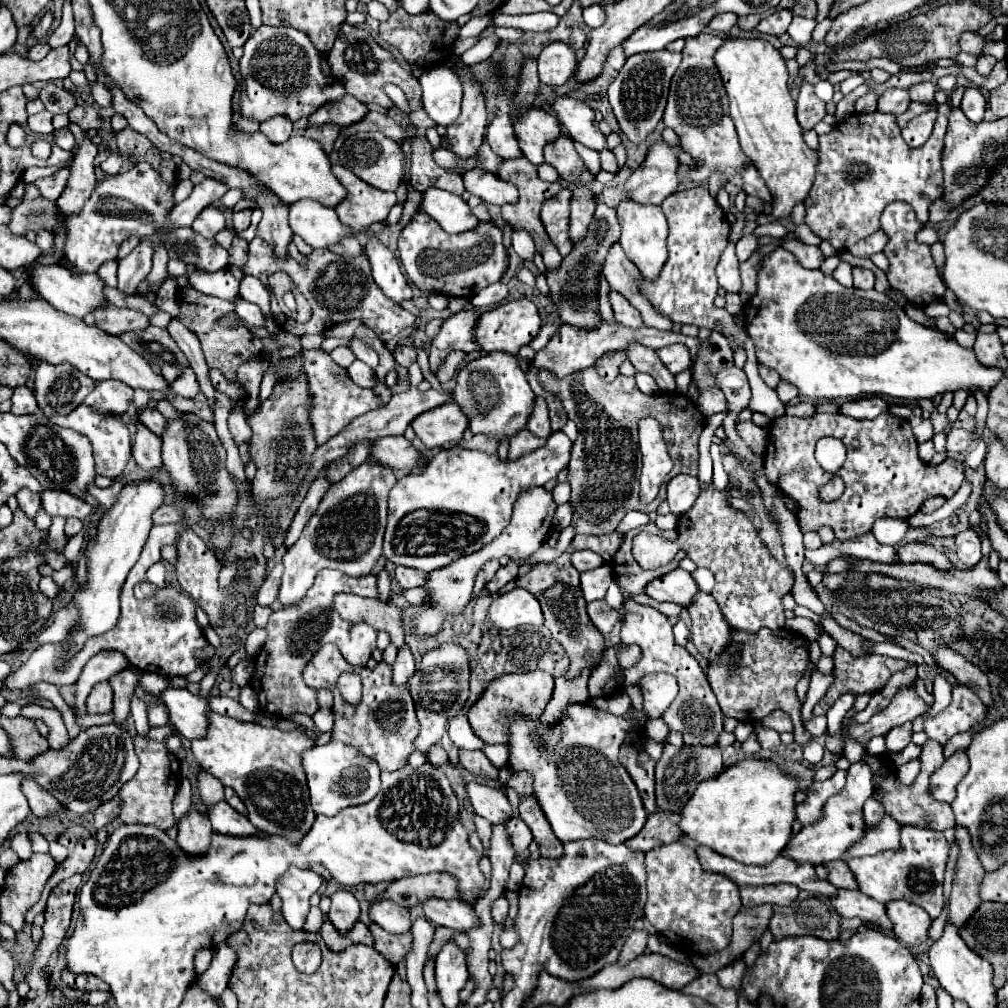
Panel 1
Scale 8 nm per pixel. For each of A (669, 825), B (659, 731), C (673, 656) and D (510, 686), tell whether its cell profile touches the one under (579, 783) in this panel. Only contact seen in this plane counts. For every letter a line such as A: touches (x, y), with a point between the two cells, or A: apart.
A: touches (639, 831)
B: touches (652, 718)
C: touches (642, 694)
D: touches (512, 721)

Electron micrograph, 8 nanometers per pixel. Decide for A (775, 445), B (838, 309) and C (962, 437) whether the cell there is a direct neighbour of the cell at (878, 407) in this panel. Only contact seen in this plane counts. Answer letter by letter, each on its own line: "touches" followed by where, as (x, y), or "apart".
A: touches (862, 418)
B: touches (866, 396)
C: apart

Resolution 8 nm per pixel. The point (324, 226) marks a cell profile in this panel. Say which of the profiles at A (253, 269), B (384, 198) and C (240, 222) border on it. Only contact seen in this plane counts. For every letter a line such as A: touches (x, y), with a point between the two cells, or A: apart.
A: touches (321, 248)
B: touches (342, 224)
C: apart

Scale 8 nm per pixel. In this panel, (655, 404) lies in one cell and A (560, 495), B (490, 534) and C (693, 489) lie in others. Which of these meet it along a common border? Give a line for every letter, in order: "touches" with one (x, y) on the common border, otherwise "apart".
A: touches (570, 489)
B: touches (570, 454)
C: touches (671, 478)

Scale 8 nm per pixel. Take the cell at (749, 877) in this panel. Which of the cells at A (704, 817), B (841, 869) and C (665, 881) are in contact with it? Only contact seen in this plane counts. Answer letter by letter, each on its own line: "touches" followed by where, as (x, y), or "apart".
A: touches (737, 860)
B: touches (833, 884)
C: touches (715, 872)

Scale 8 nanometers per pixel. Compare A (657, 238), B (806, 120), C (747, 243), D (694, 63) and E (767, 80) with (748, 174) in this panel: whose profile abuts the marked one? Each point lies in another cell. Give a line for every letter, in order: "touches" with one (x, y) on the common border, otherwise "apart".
A: apart
B: apart
C: apart
D: touches (743, 169)
E: touches (764, 181)

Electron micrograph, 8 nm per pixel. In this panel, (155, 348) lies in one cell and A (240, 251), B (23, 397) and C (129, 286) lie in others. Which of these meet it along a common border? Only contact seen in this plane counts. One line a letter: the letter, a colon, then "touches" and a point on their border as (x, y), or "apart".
A: apart
B: apart
C: apart

